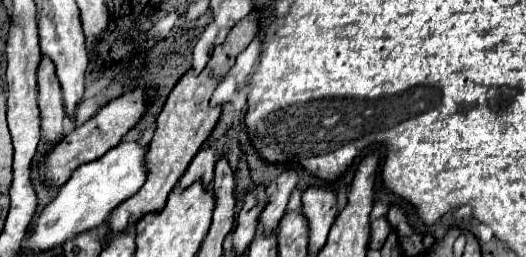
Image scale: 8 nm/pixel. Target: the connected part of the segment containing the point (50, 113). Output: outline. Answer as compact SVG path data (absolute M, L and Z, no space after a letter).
M44 53L38 65L38 107L42 121L42 137L46 137L50 145L56 145L64 137L62 121L66 117L66 111L62 103L60 81L54 73L54 63Z

